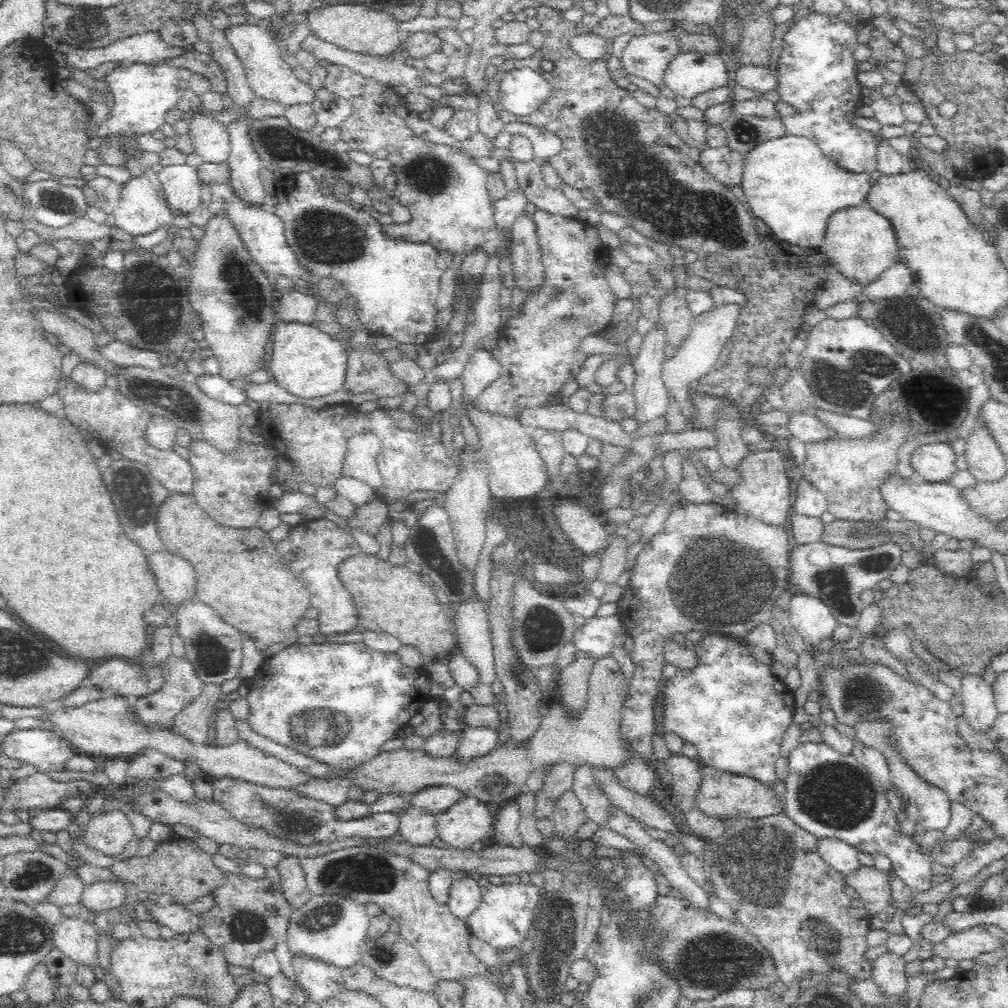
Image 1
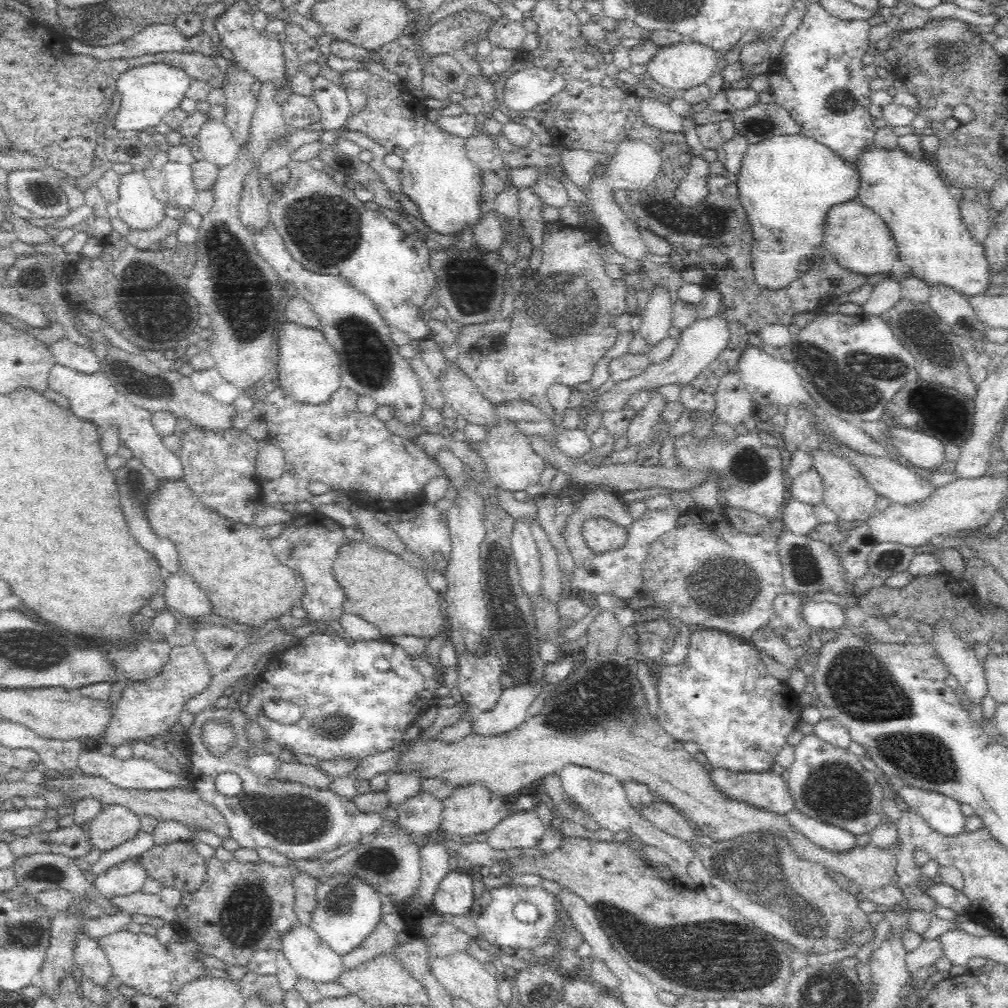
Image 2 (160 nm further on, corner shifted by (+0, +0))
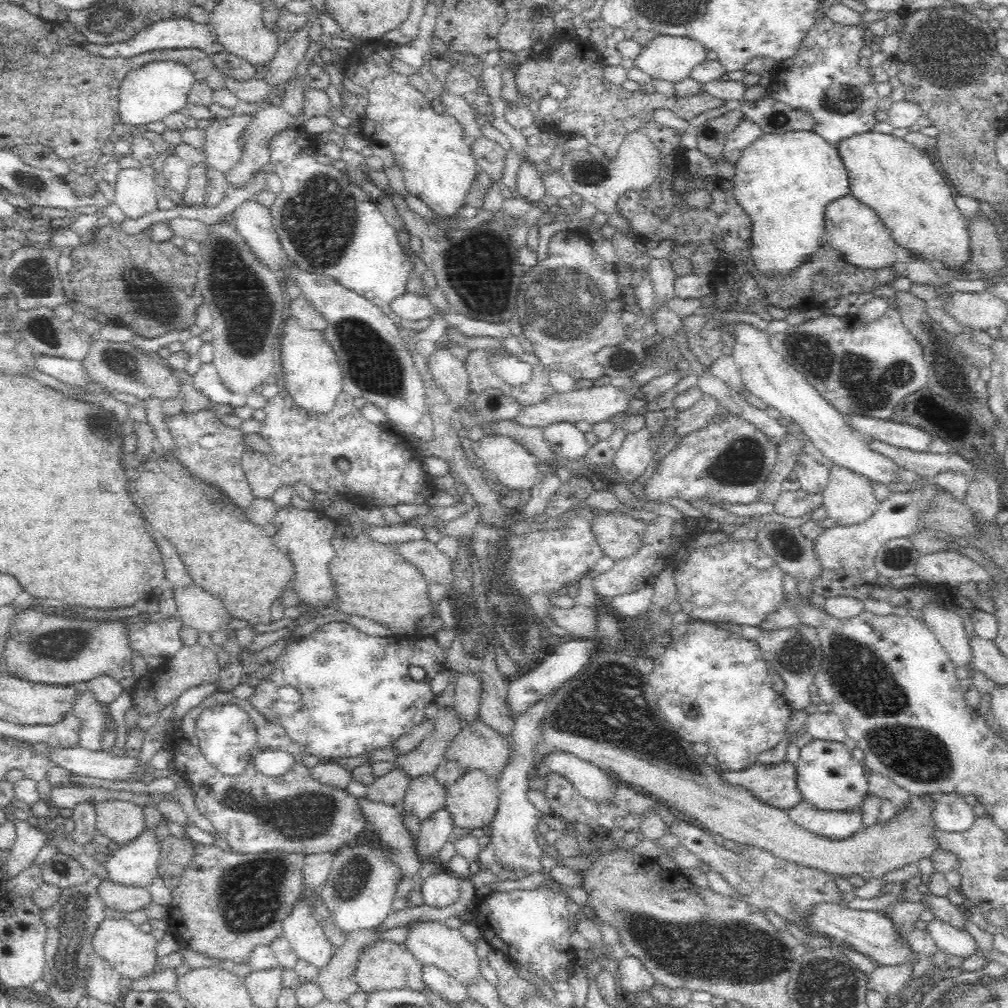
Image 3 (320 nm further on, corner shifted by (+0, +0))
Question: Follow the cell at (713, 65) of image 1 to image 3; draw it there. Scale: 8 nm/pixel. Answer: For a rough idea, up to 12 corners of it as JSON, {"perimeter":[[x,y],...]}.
{"perimeter":[[657,36],[634,66],[680,83],[706,61],[700,42]]}

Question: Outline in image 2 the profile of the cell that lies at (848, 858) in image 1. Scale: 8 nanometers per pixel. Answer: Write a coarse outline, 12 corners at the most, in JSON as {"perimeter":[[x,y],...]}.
{"perimeter":[[796,809],[789,824],[832,854],[852,852],[856,837]]}

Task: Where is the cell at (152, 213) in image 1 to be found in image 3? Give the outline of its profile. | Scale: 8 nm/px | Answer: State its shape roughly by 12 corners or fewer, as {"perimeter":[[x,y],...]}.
{"perimeter":[[120,169],[114,203],[127,219],[158,210],[153,178]]}

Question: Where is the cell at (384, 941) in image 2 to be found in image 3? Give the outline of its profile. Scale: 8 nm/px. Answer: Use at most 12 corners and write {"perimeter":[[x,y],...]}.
{"perimeter":[[380,930],[352,932],[316,983],[326,1000],[347,1001],[366,949],[384,940]]}

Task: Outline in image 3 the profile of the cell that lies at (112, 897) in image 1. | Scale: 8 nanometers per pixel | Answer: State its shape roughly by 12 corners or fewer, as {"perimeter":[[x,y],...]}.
{"perimeter":[[153,829],[102,858],[105,879],[144,888],[158,875]]}

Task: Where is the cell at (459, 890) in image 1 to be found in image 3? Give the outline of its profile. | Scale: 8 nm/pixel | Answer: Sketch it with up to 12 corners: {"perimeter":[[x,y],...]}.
{"perimeter":[[444,871],[422,882],[424,904],[446,908],[460,900],[462,877]]}

